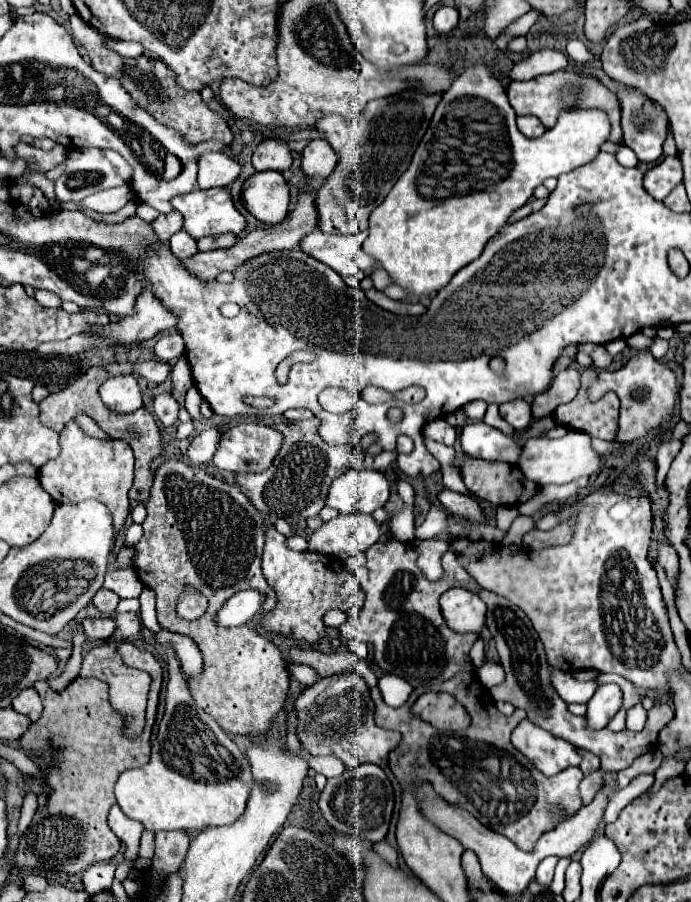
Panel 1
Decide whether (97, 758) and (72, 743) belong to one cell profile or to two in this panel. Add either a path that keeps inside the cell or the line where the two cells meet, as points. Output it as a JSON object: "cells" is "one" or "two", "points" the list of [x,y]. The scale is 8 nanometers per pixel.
{"cells":"one","points":[[84,749]]}

